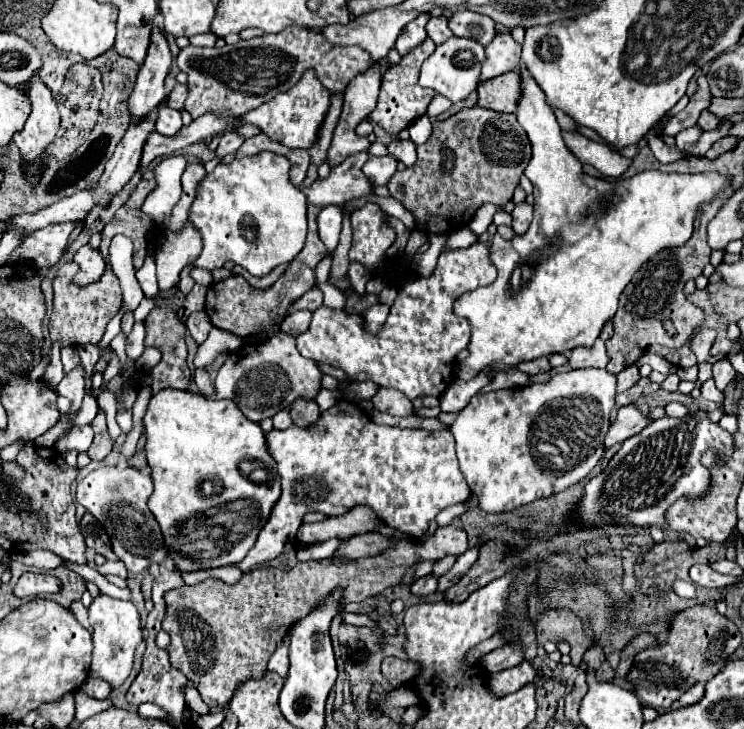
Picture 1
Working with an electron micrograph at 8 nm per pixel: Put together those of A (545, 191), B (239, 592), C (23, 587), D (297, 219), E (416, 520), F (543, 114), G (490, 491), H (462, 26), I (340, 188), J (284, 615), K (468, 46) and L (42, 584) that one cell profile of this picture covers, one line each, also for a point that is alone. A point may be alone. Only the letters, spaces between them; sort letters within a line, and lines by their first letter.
A F
B J
C L
D
E
G
H
I
K

